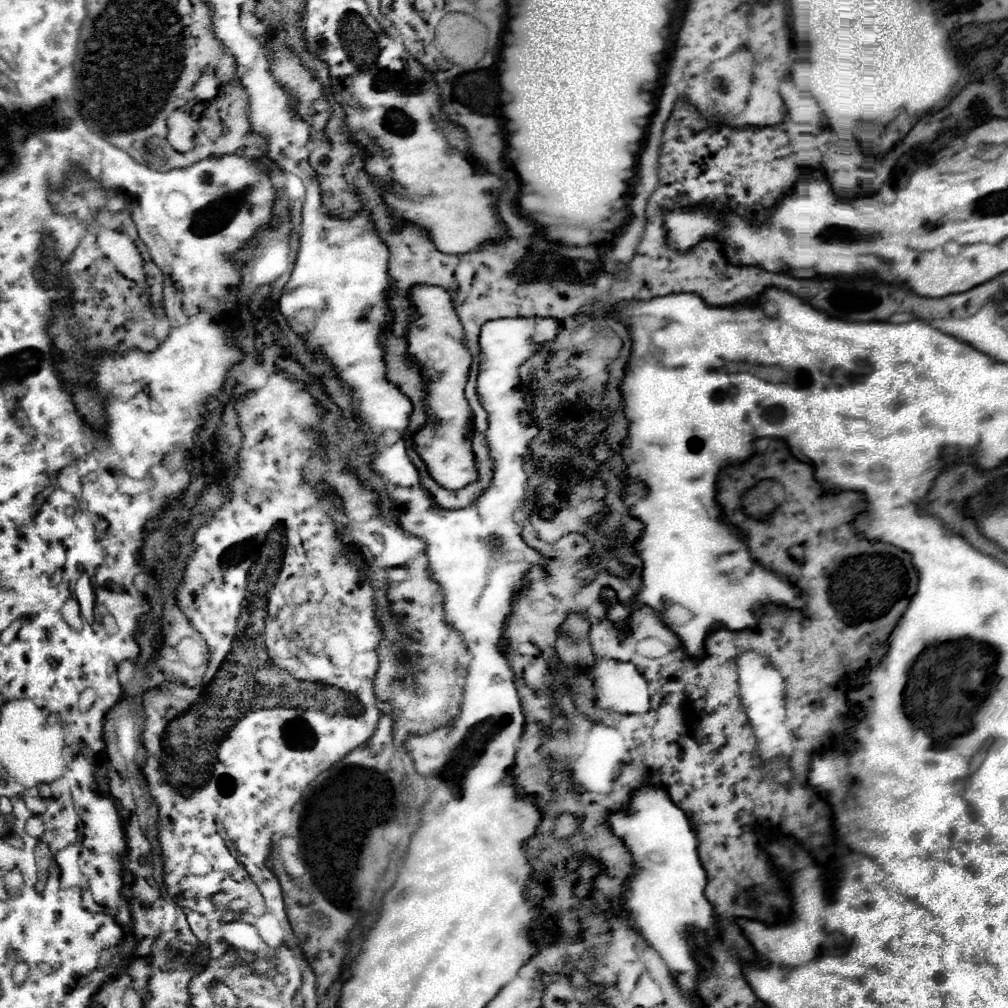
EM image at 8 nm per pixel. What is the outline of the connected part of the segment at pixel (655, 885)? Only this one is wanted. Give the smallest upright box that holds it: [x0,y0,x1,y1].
[608,788,716,996]

